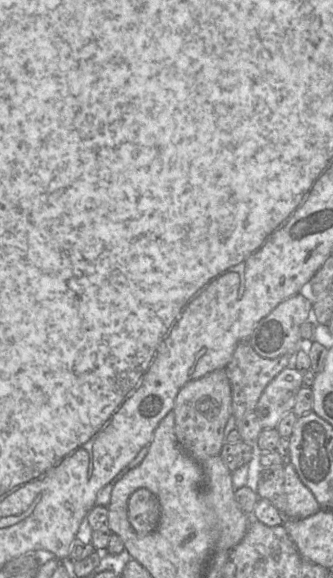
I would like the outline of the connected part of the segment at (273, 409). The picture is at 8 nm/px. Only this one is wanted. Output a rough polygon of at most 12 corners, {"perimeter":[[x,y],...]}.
{"perimeter":[[283,369],[264,389],[255,412],[275,429],[291,412],[303,376]]}

